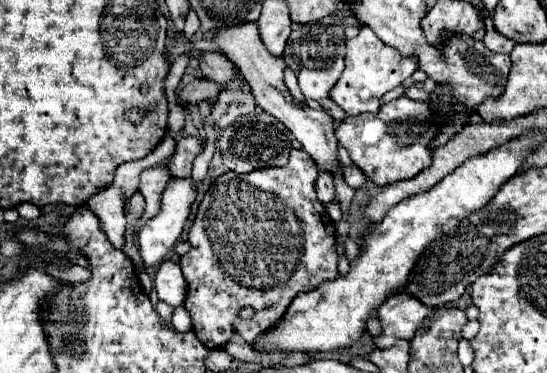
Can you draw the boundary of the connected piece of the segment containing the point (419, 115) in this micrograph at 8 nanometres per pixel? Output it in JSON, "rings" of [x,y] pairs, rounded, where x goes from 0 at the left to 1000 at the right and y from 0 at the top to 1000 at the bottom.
{"rings":[[[742,255],[698,282],[691,303],[662,303],[654,314],[633,314],[614,340],[614,367],[640,410],[640,426],[665,469],[687,496],[713,496],[724,485],[753,480],[771,453],[790,442],[786,378],[801,367],[804,330],[782,271],[757,271]]]}

